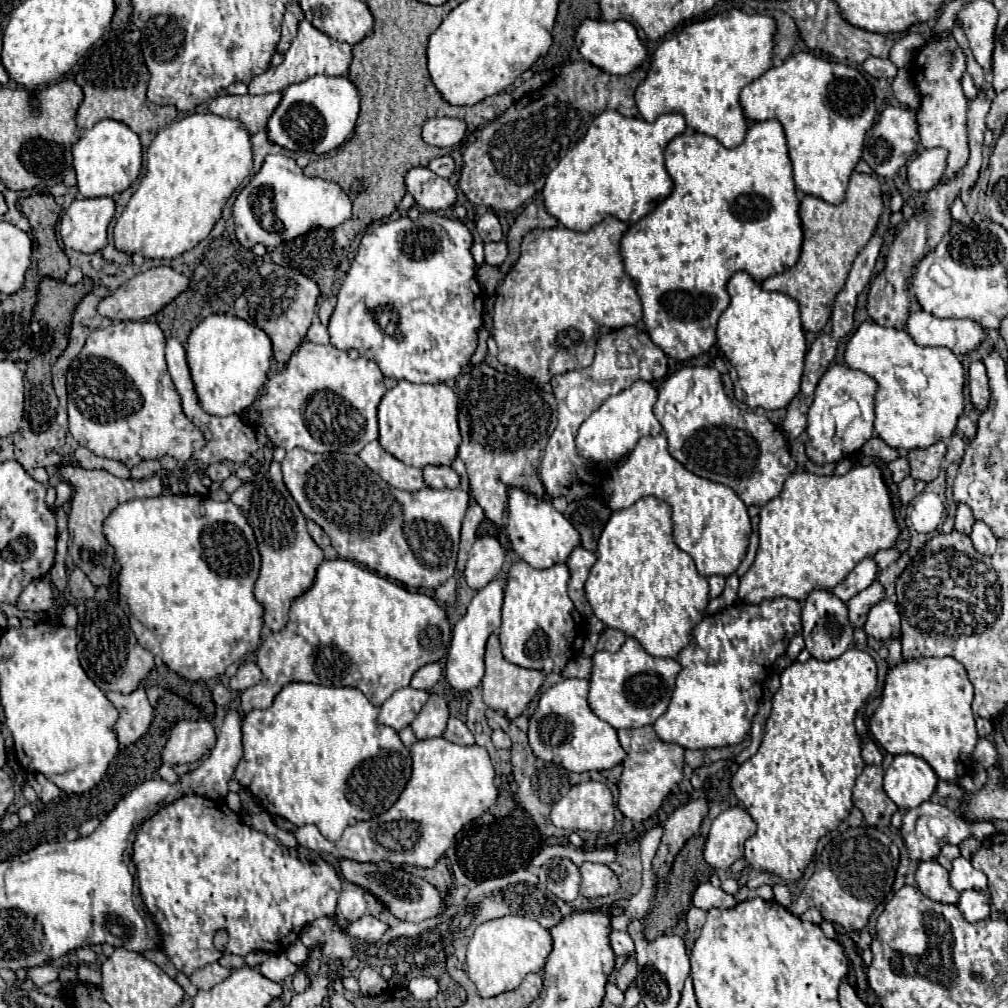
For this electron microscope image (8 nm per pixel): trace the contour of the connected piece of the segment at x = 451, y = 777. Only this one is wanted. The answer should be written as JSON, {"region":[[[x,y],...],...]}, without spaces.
{"region":[[[443,737],[423,739],[411,745],[413,775],[399,801],[383,815],[347,827],[339,841],[325,839],[315,825],[295,831],[299,845],[311,851],[333,853],[353,861],[391,861],[415,867],[435,867],[465,823],[481,817],[497,801],[495,769],[485,747],[457,745]]]}

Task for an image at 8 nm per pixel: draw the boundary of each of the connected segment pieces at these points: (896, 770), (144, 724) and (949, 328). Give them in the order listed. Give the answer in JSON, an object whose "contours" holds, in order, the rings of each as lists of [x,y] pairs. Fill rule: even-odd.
{"contours":[[[[897,755],[891,767],[885,771],[885,793],[901,809],[913,809],[923,801],[929,801],[939,777],[917,755]]],[[[139,685],[133,693],[107,693],[109,701],[119,709],[119,721],[115,723],[115,731],[119,737],[119,743],[131,745],[135,743],[151,725],[153,719],[153,707],[147,701],[145,687]]],[[[911,313],[905,325],[917,345],[947,347],[955,355],[965,355],[985,341],[985,329],[971,319],[939,319],[931,313]]]]}

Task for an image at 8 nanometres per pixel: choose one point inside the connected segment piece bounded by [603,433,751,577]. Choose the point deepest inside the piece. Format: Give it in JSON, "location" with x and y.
{"location":[711,523]}

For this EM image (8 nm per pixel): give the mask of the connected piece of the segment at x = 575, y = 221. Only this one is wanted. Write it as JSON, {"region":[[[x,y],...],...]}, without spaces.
{"region":[[[603,111],[589,125],[587,135],[547,175],[543,201],[549,215],[573,231],[589,231],[607,215],[625,223],[637,223],[649,215],[673,189],[665,169],[663,151],[667,143],[685,131],[683,113],[667,113],[647,123],[641,117],[625,117],[617,111]]]}

